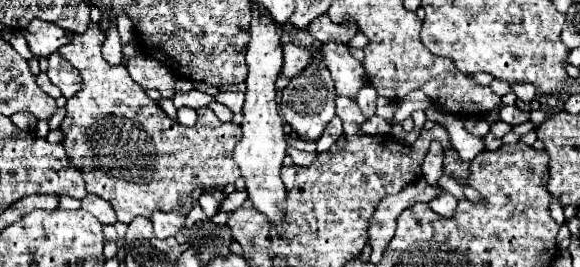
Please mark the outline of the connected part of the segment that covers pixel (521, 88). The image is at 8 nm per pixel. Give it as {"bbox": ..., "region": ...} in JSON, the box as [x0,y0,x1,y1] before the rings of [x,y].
{"bbox":[511,83,537,103],"region":[[[521,83],[521,85],[511,85],[511,89],[513,89],[513,93],[515,93],[521,101],[525,101],[525,103],[531,103],[531,101],[537,97],[537,89],[533,89],[533,85]]]}

